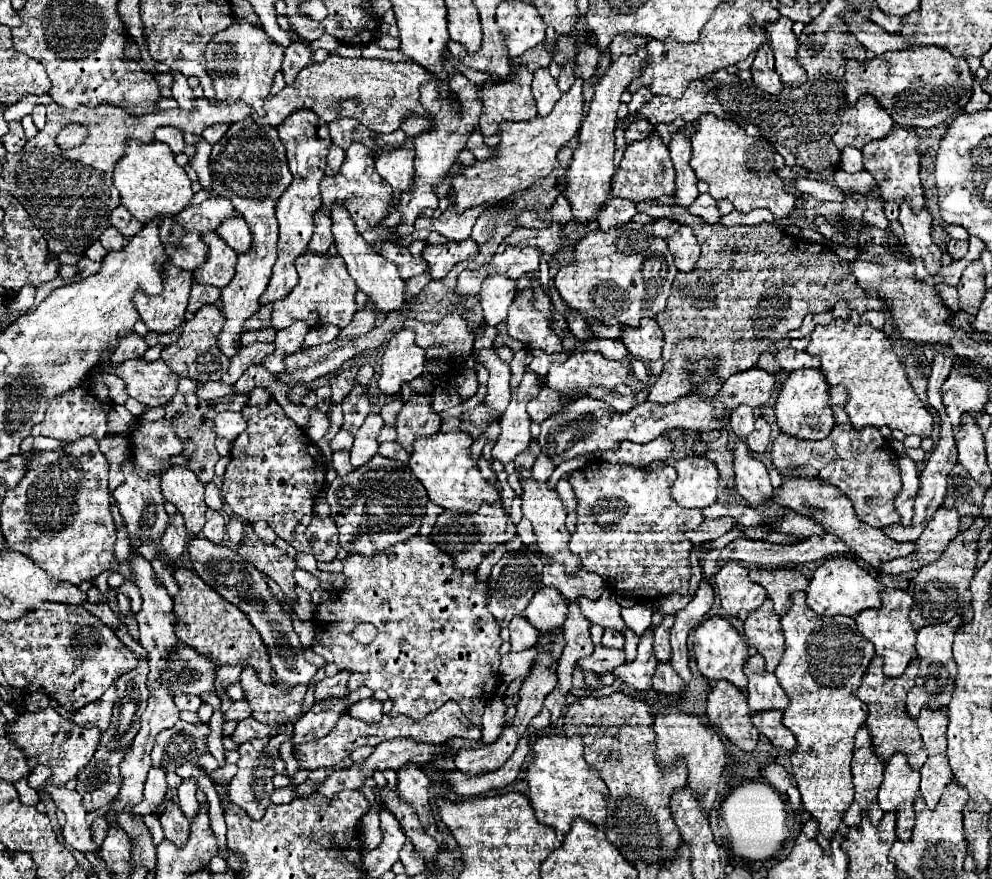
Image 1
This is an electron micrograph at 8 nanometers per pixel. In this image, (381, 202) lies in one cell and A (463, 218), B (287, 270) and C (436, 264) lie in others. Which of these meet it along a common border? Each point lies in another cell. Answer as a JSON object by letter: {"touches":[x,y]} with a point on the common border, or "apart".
{"A":"apart","B":{"touches":[319,192]},"C":"apart"}

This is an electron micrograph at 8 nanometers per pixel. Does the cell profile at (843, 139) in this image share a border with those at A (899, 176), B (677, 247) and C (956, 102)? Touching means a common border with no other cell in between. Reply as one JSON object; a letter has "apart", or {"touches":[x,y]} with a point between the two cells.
{"A":{"touches":[878,139]},"B":"apart","C":{"touches":[877,103]}}

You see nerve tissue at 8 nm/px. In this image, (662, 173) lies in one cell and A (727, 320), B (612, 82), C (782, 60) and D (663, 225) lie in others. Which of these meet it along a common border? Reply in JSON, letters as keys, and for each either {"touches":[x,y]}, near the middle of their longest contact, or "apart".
{"A":{"touches":[645,200]},"B":{"touches":[611,180]},"C":"apart","D":"apart"}

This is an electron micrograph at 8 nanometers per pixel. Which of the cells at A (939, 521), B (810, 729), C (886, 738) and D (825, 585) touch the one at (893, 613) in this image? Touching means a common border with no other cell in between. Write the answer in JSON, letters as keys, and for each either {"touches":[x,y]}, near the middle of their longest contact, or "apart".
{"A":"apart","B":{"touches":[863,635]},"C":{"touches":[898,675]},"D":{"touches":[868,608]}}

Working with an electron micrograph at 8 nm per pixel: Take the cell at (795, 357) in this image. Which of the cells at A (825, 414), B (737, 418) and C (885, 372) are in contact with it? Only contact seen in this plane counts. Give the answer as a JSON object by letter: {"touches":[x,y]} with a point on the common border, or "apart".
{"A":{"touches":[811,368]},"B":"apart","C":{"touches":[814,355]}}

